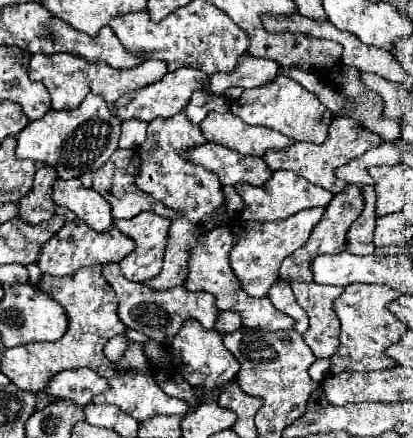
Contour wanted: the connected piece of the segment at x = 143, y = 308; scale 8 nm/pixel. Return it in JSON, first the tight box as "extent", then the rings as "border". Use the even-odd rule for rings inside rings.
{"extent":[103,262,217,346],"border":[[[119,262],[117,264],[103,264],[103,278],[111,284],[111,288],[115,290],[117,294],[117,300],[119,300],[119,318],[121,322],[131,328],[131,330],[137,330],[145,336],[149,336],[151,340],[163,344],[163,346],[169,346],[171,338],[179,332],[181,324],[189,318],[193,320],[199,320],[205,328],[213,328],[215,326],[215,320],[217,320],[217,306],[215,306],[215,298],[207,292],[191,292],[187,290],[185,286],[183,288],[169,288],[167,292],[151,292],[151,288],[147,288],[145,284],[141,282],[131,282],[123,276],[121,268],[119,268]]]}

